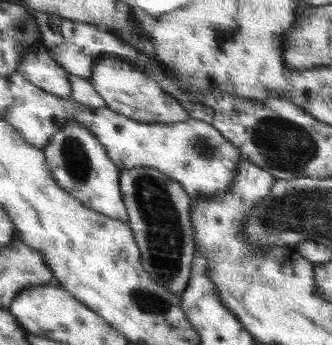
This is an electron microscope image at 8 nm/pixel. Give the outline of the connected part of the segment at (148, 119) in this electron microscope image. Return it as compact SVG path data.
M106 55L98 61L97 65L94 65L88 80L98 95L104 98L106 107L137 122L169 124L190 118L186 109L172 95L166 93L154 79L120 56Z

